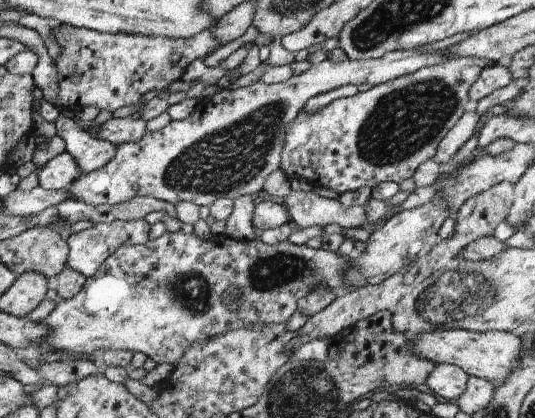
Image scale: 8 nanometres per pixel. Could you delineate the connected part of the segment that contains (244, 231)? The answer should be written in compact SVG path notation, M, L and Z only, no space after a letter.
M242 195L235 198L232 214L227 218L224 235L233 239L253 241L256 238L256 228L252 222L254 209L252 195Z

